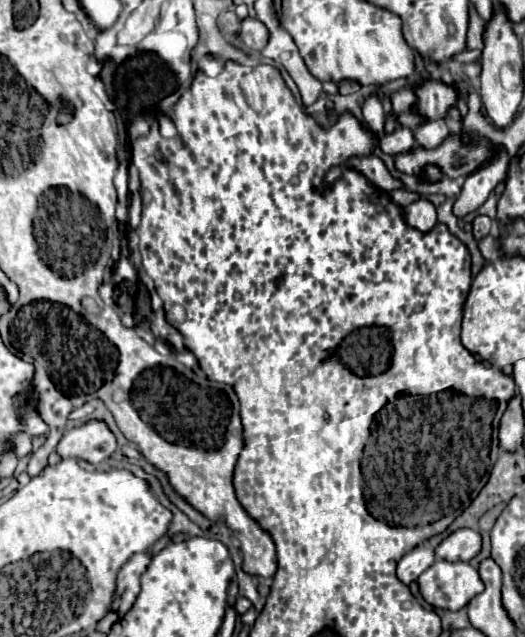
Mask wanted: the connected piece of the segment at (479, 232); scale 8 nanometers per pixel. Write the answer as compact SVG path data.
M478 215L476 219L474 219L474 223L472 223L472 227L474 227L474 239L476 241L480 241L480 239L484 239L488 233L490 233L490 227L492 227L492 221L486 217L486 215Z

